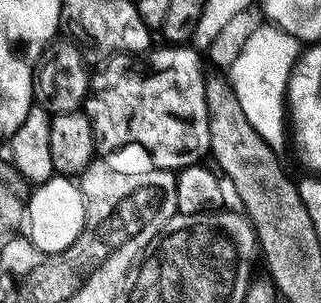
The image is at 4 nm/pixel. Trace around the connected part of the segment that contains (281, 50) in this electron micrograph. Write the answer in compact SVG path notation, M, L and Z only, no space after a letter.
M260 24L245 38L245 43L241 46L241 51L233 58L233 63L229 66L227 81L230 89L233 90L235 100L239 102L239 108L243 110L243 116L247 124L251 126L255 133L269 145L274 152L281 152L287 146L287 103L285 93L289 87L289 77L295 68L297 59L300 58L303 43L295 36L283 32L278 26Z

